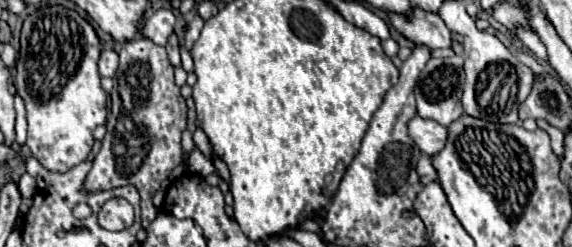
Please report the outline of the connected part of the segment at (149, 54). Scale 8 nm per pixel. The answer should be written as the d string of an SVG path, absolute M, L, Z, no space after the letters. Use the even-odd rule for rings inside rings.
M140 36L124 42L110 100L112 106L106 120L108 132L84 180L84 190L94 194L128 184L136 186L140 192L142 228L146 230L158 216L158 208L152 204L154 192L160 188L162 178L168 178L170 172L182 164L184 156L180 136L186 128L186 102L174 82L174 66L166 50Z

